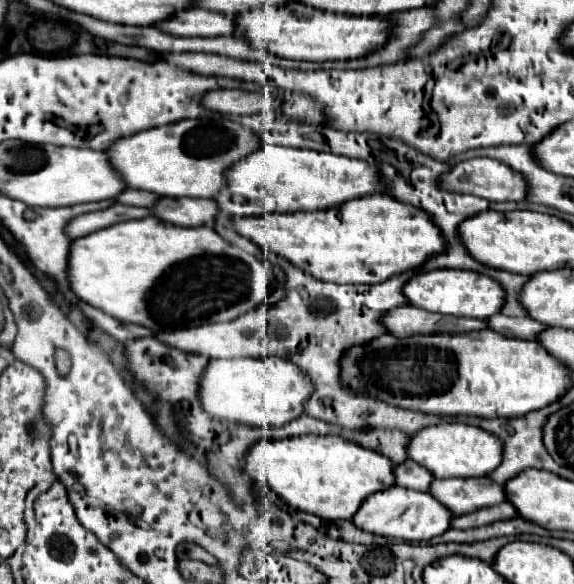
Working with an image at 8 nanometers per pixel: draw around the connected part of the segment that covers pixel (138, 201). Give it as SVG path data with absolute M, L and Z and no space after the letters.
M125 189L123 193L119 193L119 197L115 197L115 201L123 203L123 205L151 207L157 201L157 195L147 193L147 191L137 191L137 189Z

